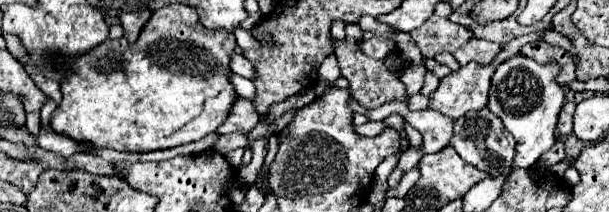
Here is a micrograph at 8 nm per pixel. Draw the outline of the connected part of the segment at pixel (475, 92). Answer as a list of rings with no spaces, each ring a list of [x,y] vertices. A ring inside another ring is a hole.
[[[531,32],[527,36],[521,36],[521,38],[515,38],[511,42],[507,42],[507,48],[495,58],[493,64],[489,66],[479,66],[477,62],[471,62],[469,66],[463,66],[461,70],[457,72],[451,72],[449,76],[445,76],[441,82],[439,82],[439,88],[433,92],[433,96],[429,98],[429,108],[431,110],[437,110],[441,114],[445,114],[447,118],[453,118],[453,120],[459,120],[461,116],[465,116],[467,112],[471,110],[481,110],[487,106],[487,92],[489,92],[489,86],[491,86],[491,76],[495,72],[495,68],[505,62],[507,58],[511,58],[511,54],[517,54],[521,50],[523,44],[527,42],[533,42],[533,40],[541,40],[541,34],[543,32]]]

